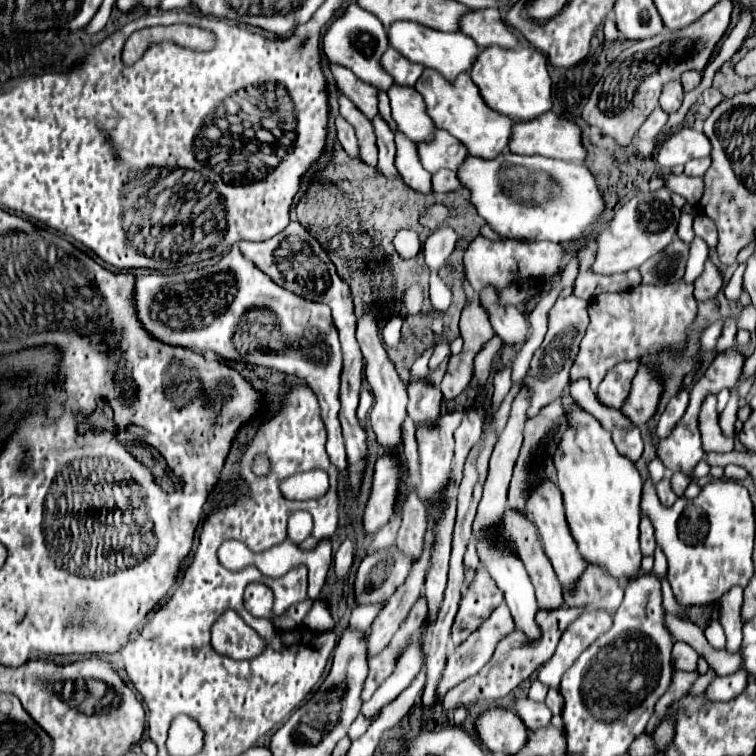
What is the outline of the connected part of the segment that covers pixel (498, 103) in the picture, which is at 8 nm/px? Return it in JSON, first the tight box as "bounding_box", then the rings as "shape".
{"bounding_box":[470,46,552,120],"shape":[[[488,46],[478,54],[474,66],[470,68],[470,78],[474,80],[474,84],[478,84],[484,102],[500,114],[520,120],[532,120],[552,108],[552,80],[546,68],[546,56],[536,48],[528,46],[504,50],[500,46]]]}

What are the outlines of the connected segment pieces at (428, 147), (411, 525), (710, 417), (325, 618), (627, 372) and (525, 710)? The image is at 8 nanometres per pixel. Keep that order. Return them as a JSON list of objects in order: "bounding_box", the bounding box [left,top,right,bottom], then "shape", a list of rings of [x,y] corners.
[{"bounding_box":[418,130,468,172],"shape":[[[444,130],[434,132],[432,142],[418,142],[418,156],[428,172],[448,168],[456,170],[468,156],[468,150]]]},{"bounding_box":[396,492,426,558],"shape":[[[408,492],[400,504],[402,510],[402,526],[398,530],[398,540],[396,546],[418,558],[422,552],[422,542],[424,542],[424,530],[426,530],[426,516],[424,516],[424,504],[420,498],[416,498],[414,492]]]},{"bounding_box":[700,396,734,452],"shape":[[[708,396],[706,402],[702,404],[700,434],[702,434],[702,448],[706,452],[730,452],[734,448],[734,440],[722,436],[722,430],[718,426],[716,396]]]},{"bounding_box":[302,598,334,633],"shape":[[[324,598],[313,602],[312,608],[304,618],[302,625],[316,633],[326,632],[326,630],[334,628],[334,620],[328,612],[328,604]]]},{"bounding_box":[598,360,640,408],"shape":[[[630,360],[630,362],[620,362],[618,366],[614,366],[604,380],[598,386],[598,398],[602,404],[606,406],[614,406],[620,408],[626,400],[626,396],[630,394],[630,386],[632,386],[632,378],[636,374],[640,366],[640,360]]]},{"bounding_box":[516,698,552,728],"shape":[[[530,698],[524,700],[516,700],[516,714],[518,718],[524,722],[526,728],[540,728],[546,726],[552,718],[550,710],[546,708],[546,704],[542,702],[534,702]]]}]

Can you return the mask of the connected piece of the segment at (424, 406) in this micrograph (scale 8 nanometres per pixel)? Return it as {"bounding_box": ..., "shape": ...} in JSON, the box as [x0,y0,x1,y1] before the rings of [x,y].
{"bounding_box":[408,378,442,422],"shape":[[[426,378],[408,384],[408,416],[414,422],[438,418],[442,410],[442,392]]]}

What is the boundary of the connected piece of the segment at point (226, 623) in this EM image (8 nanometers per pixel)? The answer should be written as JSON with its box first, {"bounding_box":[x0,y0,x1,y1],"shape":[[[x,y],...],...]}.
{"bounding_box":[212,612,268,660],"shape":[[[226,612],[212,626],[212,648],[232,660],[256,658],[266,650],[266,646],[268,644],[250,626],[246,626],[238,614]]]}

